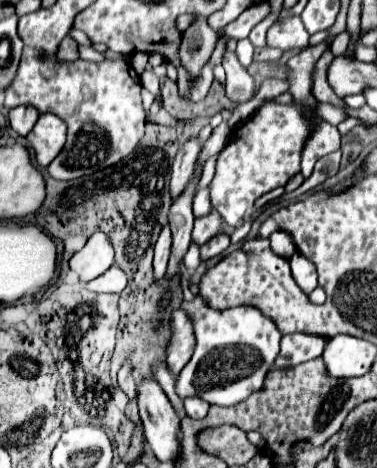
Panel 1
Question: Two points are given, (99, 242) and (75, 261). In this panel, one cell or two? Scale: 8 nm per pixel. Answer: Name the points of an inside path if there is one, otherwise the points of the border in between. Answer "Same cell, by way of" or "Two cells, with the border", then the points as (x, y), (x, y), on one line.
Same cell, by way of (87, 254)

